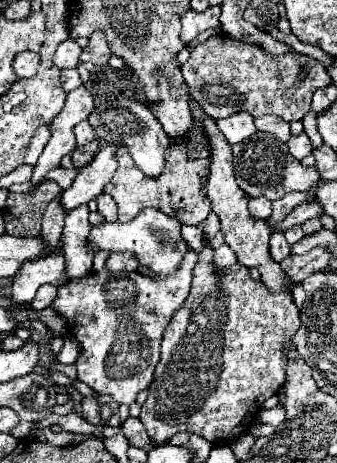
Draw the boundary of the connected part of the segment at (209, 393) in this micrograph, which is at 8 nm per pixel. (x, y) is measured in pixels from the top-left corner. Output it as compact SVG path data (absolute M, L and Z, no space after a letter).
M204 237L202 239L202 249L198 251L198 263L194 265L194 271L192 271L192 289L184 301L184 305L172 315L166 331L164 331L164 337L162 337L162 357L156 365L156 371L154 371L154 379L148 387L148 399L144 401L142 405L142 413L140 413L140 419L150 435L150 441L154 445L164 445L168 443L176 433L196 433L200 437L204 437L208 443L212 445L224 445L224 443L232 443L234 439L238 439L240 435L248 433L248 429L256 423L256 415L258 411L262 409L262 403L266 399L270 399L272 395L276 395L284 383L284 373L286 373L286 355L284 355L284 349L282 349L282 343L288 341L290 337L294 337L294 333L298 331L300 327L300 315L298 315L298 309L292 301L292 293L290 291L282 291L282 293L270 293L260 281L254 281L248 273L248 269L240 263L232 265L232 267L224 267L224 269L216 269L212 265L212 255L214 255L214 247L210 245L210 241Z

